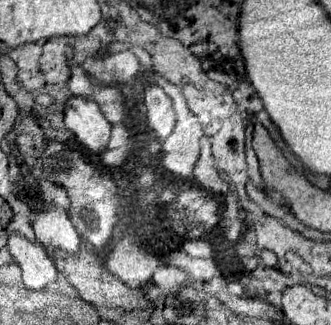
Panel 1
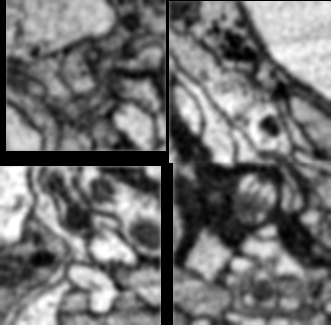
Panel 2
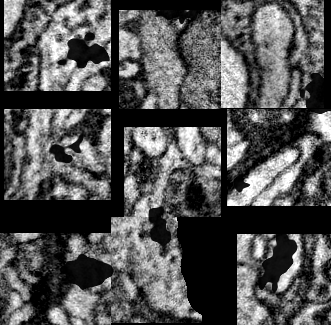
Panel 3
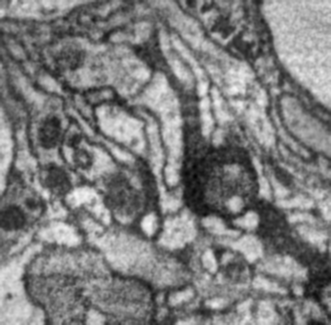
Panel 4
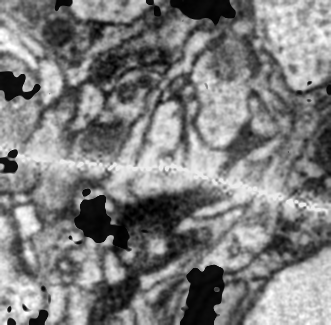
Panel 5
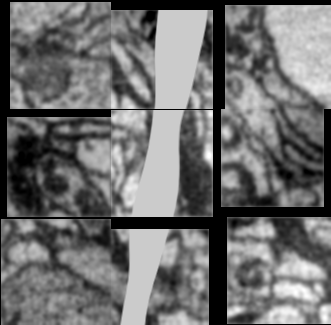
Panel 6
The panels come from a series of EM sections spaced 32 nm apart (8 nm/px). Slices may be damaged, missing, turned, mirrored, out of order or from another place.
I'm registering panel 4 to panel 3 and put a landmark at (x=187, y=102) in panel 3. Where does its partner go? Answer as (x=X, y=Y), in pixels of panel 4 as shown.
(x=86, y=252)

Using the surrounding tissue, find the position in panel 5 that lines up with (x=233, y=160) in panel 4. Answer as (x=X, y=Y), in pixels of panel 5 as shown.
(x=171, y=245)

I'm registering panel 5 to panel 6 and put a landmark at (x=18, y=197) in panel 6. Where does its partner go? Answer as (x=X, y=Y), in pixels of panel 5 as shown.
(x=111, y=54)

